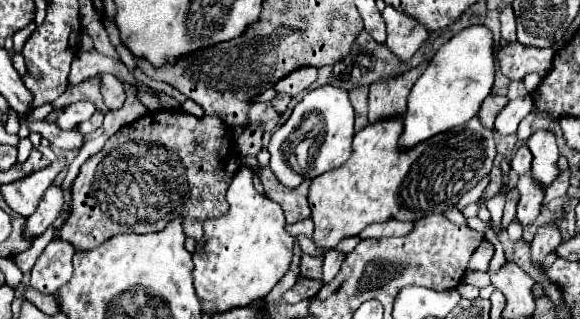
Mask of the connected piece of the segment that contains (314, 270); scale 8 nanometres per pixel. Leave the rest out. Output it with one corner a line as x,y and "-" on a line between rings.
304,254
304,256
302,256
302,264
300,264
300,272
302,272
302,276
306,276
306,278
320,280
320,278
322,278
322,264
324,264
322,258
314,258
314,256

